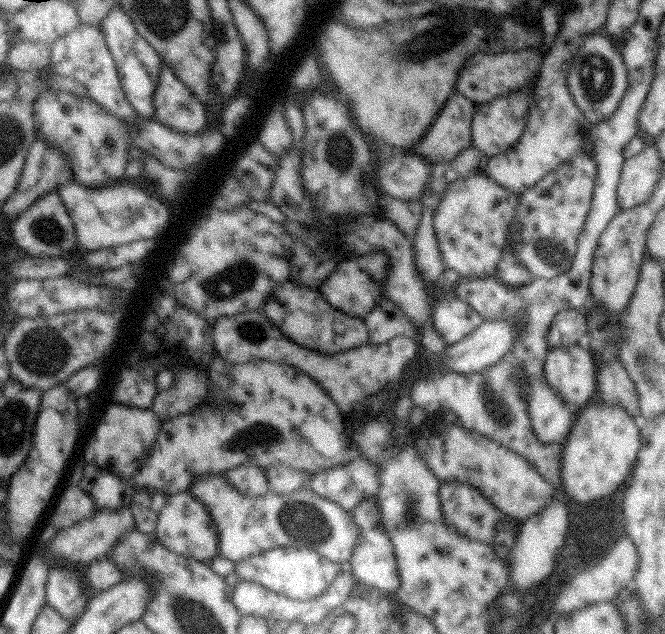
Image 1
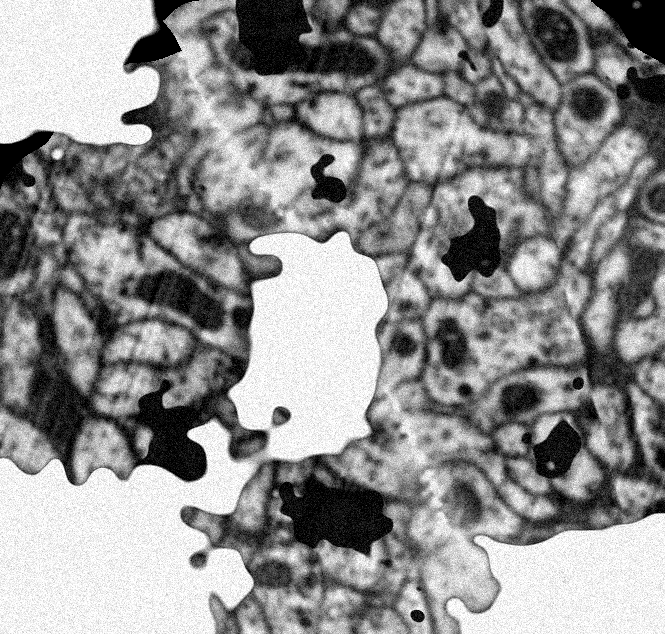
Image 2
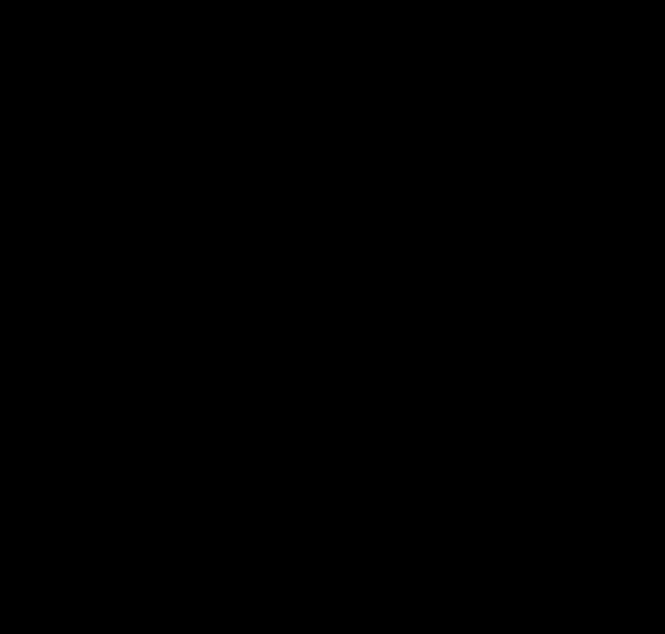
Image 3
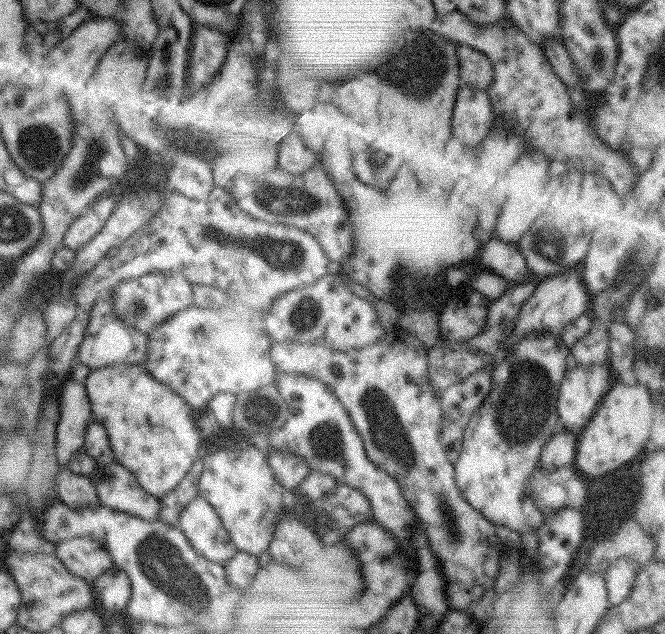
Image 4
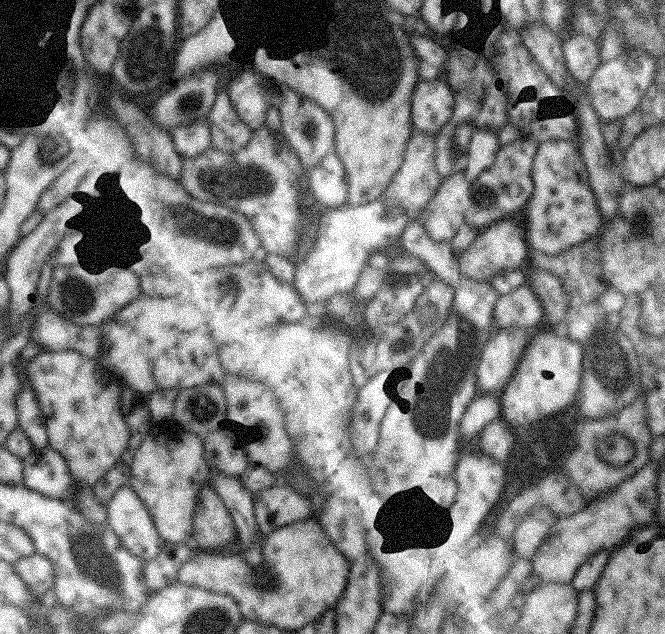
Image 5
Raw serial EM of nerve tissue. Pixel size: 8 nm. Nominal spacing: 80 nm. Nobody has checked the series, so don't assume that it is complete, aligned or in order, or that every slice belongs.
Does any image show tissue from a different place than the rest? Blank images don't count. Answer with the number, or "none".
none

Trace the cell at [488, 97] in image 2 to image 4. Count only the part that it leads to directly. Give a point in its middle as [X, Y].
[75, 410]

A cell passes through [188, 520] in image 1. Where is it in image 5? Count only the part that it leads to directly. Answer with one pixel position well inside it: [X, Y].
[127, 515]

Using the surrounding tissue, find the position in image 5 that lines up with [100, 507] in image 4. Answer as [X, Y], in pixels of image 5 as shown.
[33, 493]

